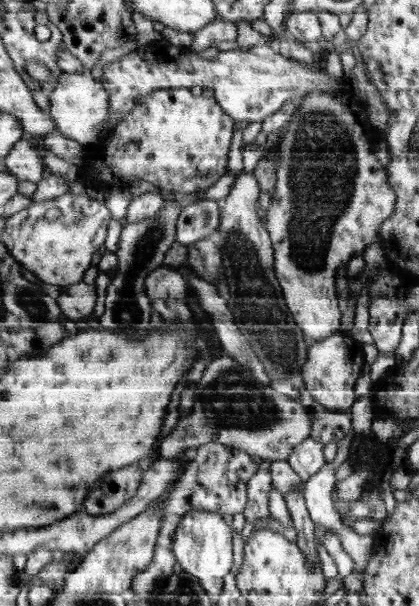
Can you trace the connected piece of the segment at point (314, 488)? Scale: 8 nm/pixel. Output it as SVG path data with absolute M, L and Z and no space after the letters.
M325 463L325 467L317 473L317 475L313 475L307 483L305 483L305 499L307 499L307 511L309 511L309 517L313 517L313 521L319 525L319 527L323 527L325 531L331 531L333 535L337 535L339 537L339 541L341 541L341 547L345 549L345 553L353 559L353 563L355 563L355 567L361 567L361 565L365 565L367 563L367 557L371 557L371 545L373 545L373 535L363 535L363 537L359 537L359 539L355 539L355 535L353 535L353 531L351 531L351 527L345 527L343 525L343 515L337 511L337 507L335 507L335 491L337 491L337 465L335 463Z

